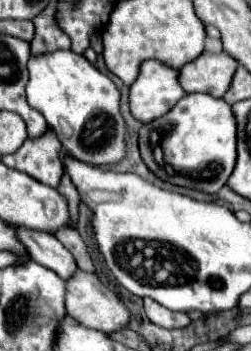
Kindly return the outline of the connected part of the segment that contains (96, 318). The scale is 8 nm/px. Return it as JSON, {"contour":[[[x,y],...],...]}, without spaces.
{"contour":[[[81,271],[81,273],[75,273],[71,281],[67,281],[65,305],[67,305],[67,315],[71,315],[75,321],[79,321],[89,329],[103,331],[107,335],[117,333],[119,329],[125,329],[131,323],[131,311],[127,309],[125,301],[113,289],[107,289],[107,285],[103,285],[95,273]]]}

